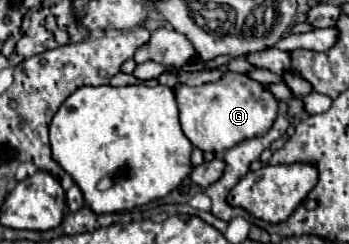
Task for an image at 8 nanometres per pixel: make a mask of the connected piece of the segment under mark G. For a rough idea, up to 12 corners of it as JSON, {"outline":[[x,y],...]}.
{"outline":[[244,74],[178,86],[184,136],[222,154],[272,126],[278,102]]}

